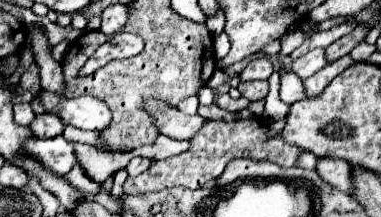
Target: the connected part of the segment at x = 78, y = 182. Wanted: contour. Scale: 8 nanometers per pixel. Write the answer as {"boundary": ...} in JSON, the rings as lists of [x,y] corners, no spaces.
{"boundary":[[[76,165],[76,167],[66,175],[66,179],[68,179],[68,183],[70,183],[74,189],[86,191],[86,193],[90,193],[90,195],[94,195],[94,193],[102,191],[102,185],[94,183],[92,179],[88,179],[88,177],[84,175],[84,171],[82,171],[82,167],[80,167],[80,165]]]}

